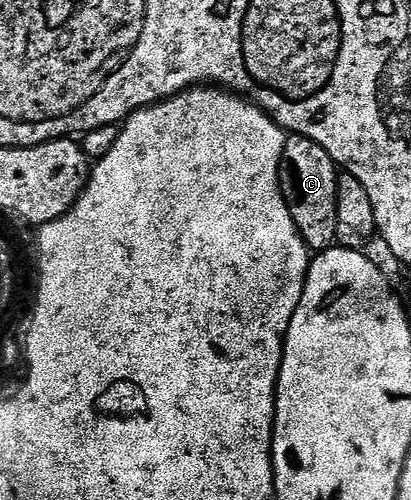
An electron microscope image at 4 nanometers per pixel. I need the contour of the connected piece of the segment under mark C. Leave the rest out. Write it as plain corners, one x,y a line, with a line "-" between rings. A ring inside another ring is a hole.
288,134
280,161
280,187
286,208
290,208
290,216
294,216
294,224
309,251
330,250
337,245
338,167
330,152
306,136

